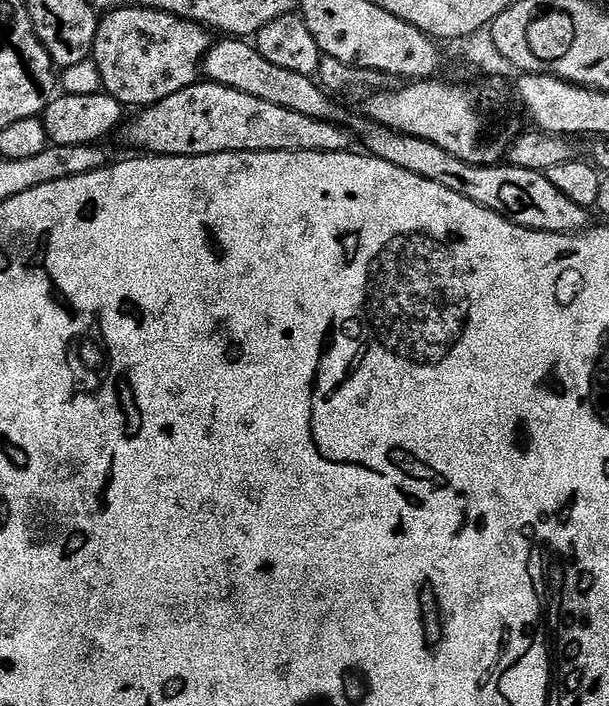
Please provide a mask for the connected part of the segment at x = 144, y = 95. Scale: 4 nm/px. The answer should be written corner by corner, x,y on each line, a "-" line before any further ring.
113,8
100,16
90,59
102,74
103,91
113,96
119,104
151,106
170,98
170,94
178,94
178,90
186,90
201,79
204,55
211,50
213,43
213,33
193,20
184,20
156,8

